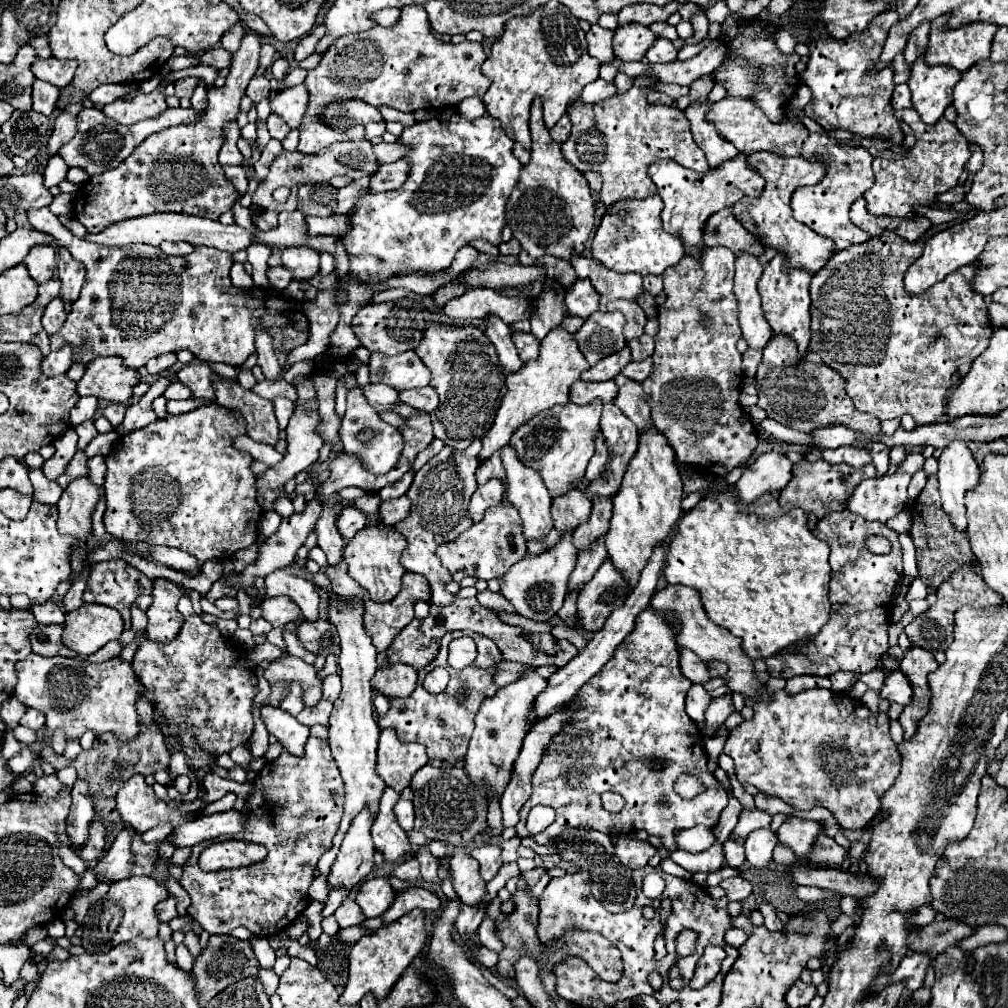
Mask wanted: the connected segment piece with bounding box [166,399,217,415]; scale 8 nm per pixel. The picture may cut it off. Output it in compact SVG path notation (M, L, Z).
M187 399L187 400L170 400L167 401L166 408L167 412L170 415L179 415L191 410L194 410L200 406L208 405L217 403L216 400L194 400L194 399Z

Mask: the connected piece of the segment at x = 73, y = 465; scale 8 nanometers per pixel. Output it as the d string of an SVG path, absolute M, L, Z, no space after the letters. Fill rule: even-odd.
M76 450L74 458L68 462L68 466L66 466L64 474L62 474L62 476L58 476L58 480L56 480L56 482L58 482L62 488L66 488L66 484L70 484L70 480L74 480L74 478L78 478L78 476L88 474L86 460L88 460L88 456L84 454L84 450Z

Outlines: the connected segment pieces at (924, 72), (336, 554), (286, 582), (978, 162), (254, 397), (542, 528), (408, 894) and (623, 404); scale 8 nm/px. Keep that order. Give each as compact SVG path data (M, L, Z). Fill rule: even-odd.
M920 56L912 64L912 76L908 80L910 92L912 92L912 106L918 110L920 118L926 124L934 124L946 110L946 106L952 102L952 88L958 84L960 72L952 66L928 66L924 62L924 56Z
M326 506L322 510L322 516L320 516L318 526L316 526L318 546L326 552L330 566L336 566L342 560L342 550L344 550L344 540L342 540L342 536L336 530L334 520L336 520L334 510L330 506Z
M290 564L286 568L280 568L278 572L268 574L266 580L266 596L290 596L302 610L306 620L318 618L318 590L316 586L302 576L306 568L300 564Z
M970 144L970 148L972 148L972 156L970 156L970 160L966 162L966 174L974 174L980 166L982 166L982 150L980 148L976 148L974 144Z
M214 382L214 386L216 386L216 400L220 406L242 412L242 416L246 418L248 436L252 440L274 446L278 442L278 432L280 439L286 439L286 431L278 430L272 400L264 400L253 390L244 389L238 383ZM280 432L284 432L284 436L280 436Z
M506 444L502 450L500 450L500 456L502 456L502 464L504 464L504 470L506 470L506 498L510 504L514 504L518 508L518 512L522 514L522 526L524 526L524 532L526 532L526 540L542 540L550 528L554 526L552 524L552 516L550 516L550 492L540 476L540 472L524 466L514 448L510 444Z
M408 888L408 890L396 892L396 898L394 898L392 906L384 912L382 922L384 924L396 922L400 916L408 914L414 908L420 908L420 910L436 910L438 906L440 906L440 898L434 892L430 892L426 888Z
M618 374L614 378L618 390L618 396L614 398L614 404L638 426L638 430L644 430L652 424L650 420L650 406L646 402L646 394L642 390L642 382L632 382L630 378Z

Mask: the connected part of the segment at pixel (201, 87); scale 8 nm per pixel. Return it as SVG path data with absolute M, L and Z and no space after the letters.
M202 80L202 84L198 84L198 88L194 90L194 94L192 94L190 100L192 100L192 108L194 110L198 110L198 112L206 110L208 98L206 98L206 84L204 84L204 80Z

